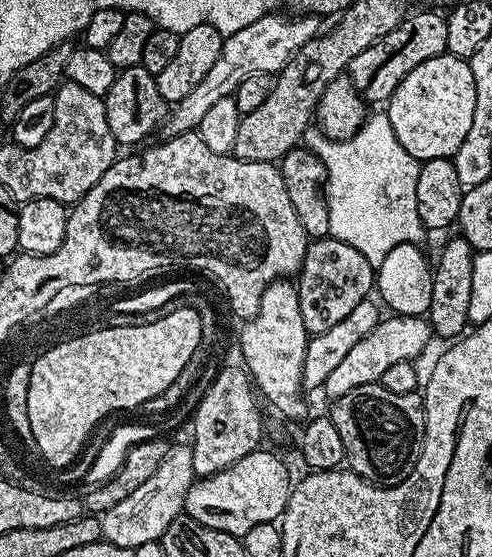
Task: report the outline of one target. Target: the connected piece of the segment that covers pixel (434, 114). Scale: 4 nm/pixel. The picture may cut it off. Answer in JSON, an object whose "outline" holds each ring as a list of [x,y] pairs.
{"outline":[[[449,54],[420,62],[399,82],[388,101],[392,130],[400,138],[400,146],[419,162],[453,157],[472,126],[475,110],[476,78],[472,78],[470,61]]]}

